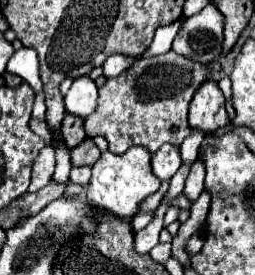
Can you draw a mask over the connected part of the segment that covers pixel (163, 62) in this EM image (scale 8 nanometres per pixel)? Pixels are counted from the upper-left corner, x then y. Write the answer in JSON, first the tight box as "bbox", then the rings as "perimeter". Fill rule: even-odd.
{"bbox":[84,50,208,154],"perimeter":[[[174,50],[136,60],[128,70],[116,78],[108,78],[100,88],[98,108],[84,120],[86,134],[90,138],[104,136],[108,140],[108,150],[114,154],[124,154],[132,146],[144,146],[152,154],[162,144],[180,146],[190,134],[188,104],[198,86],[208,80],[208,72],[208,66],[178,56]]]}

